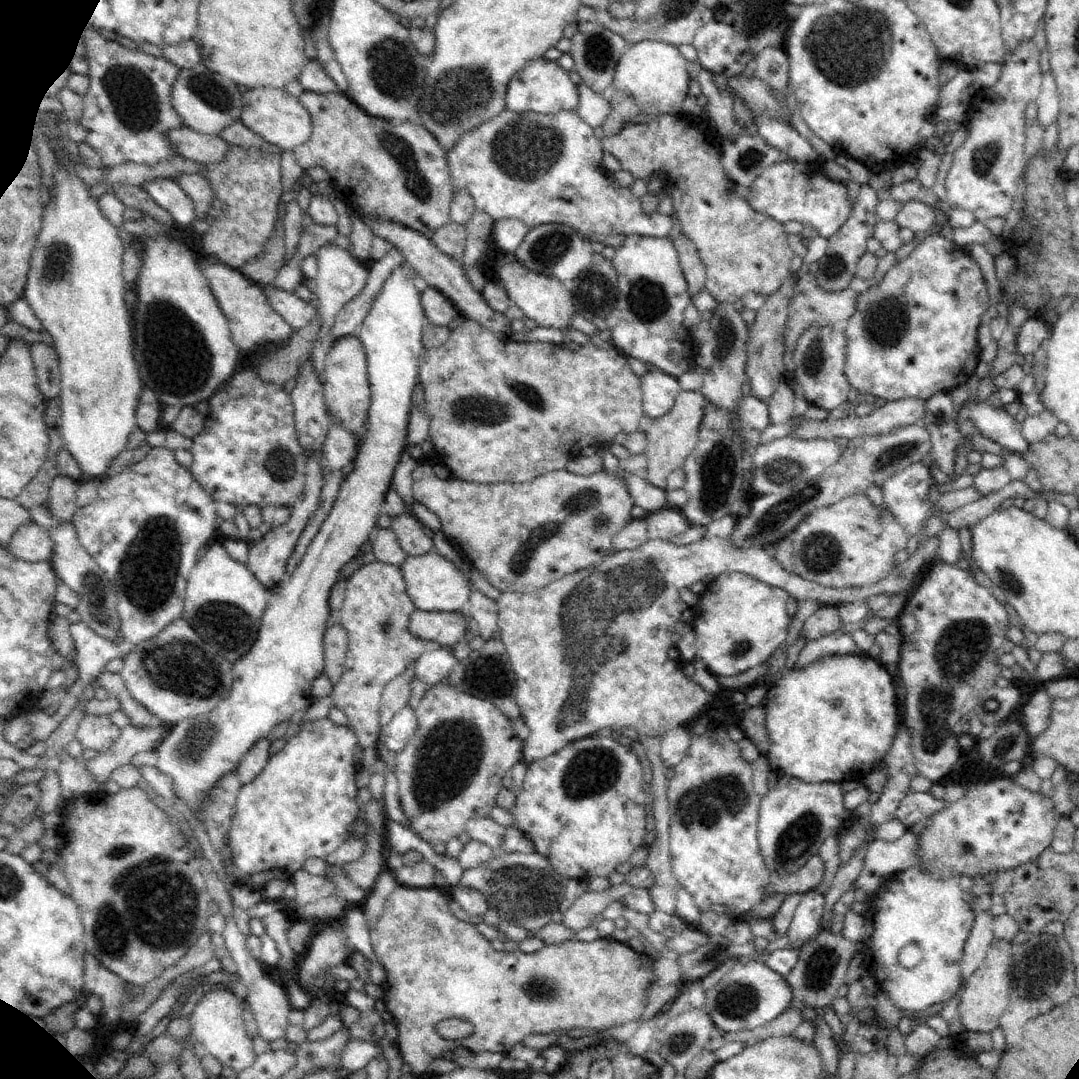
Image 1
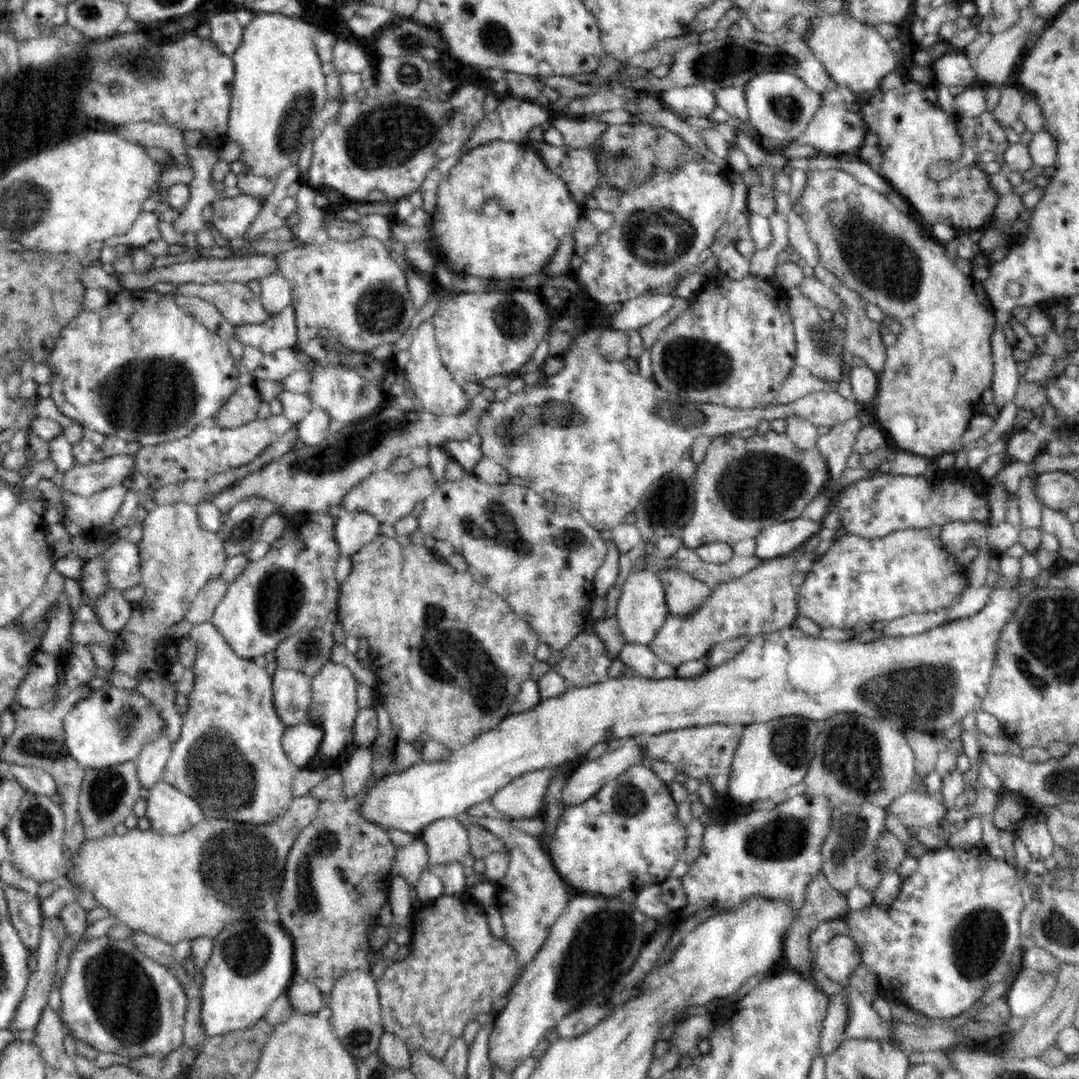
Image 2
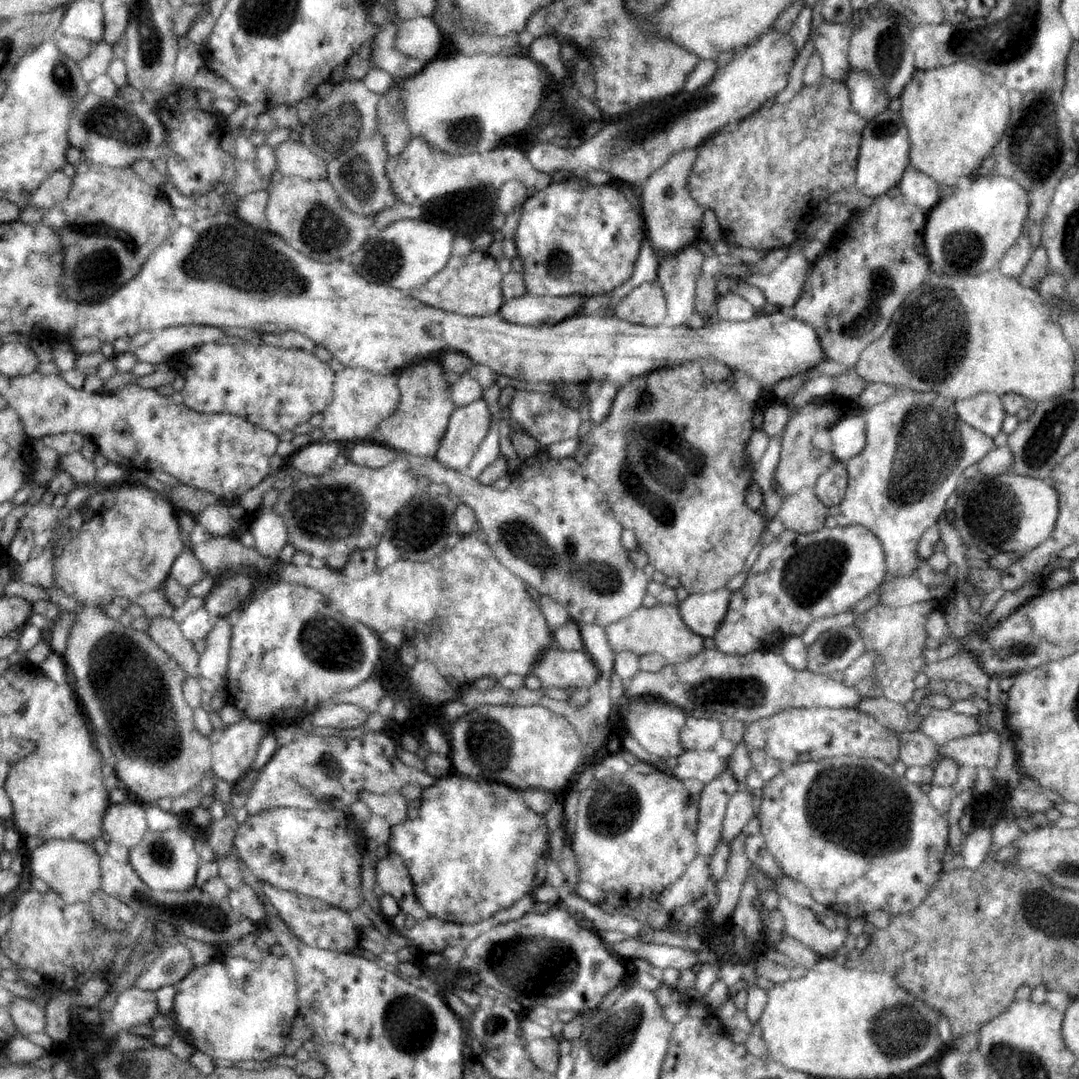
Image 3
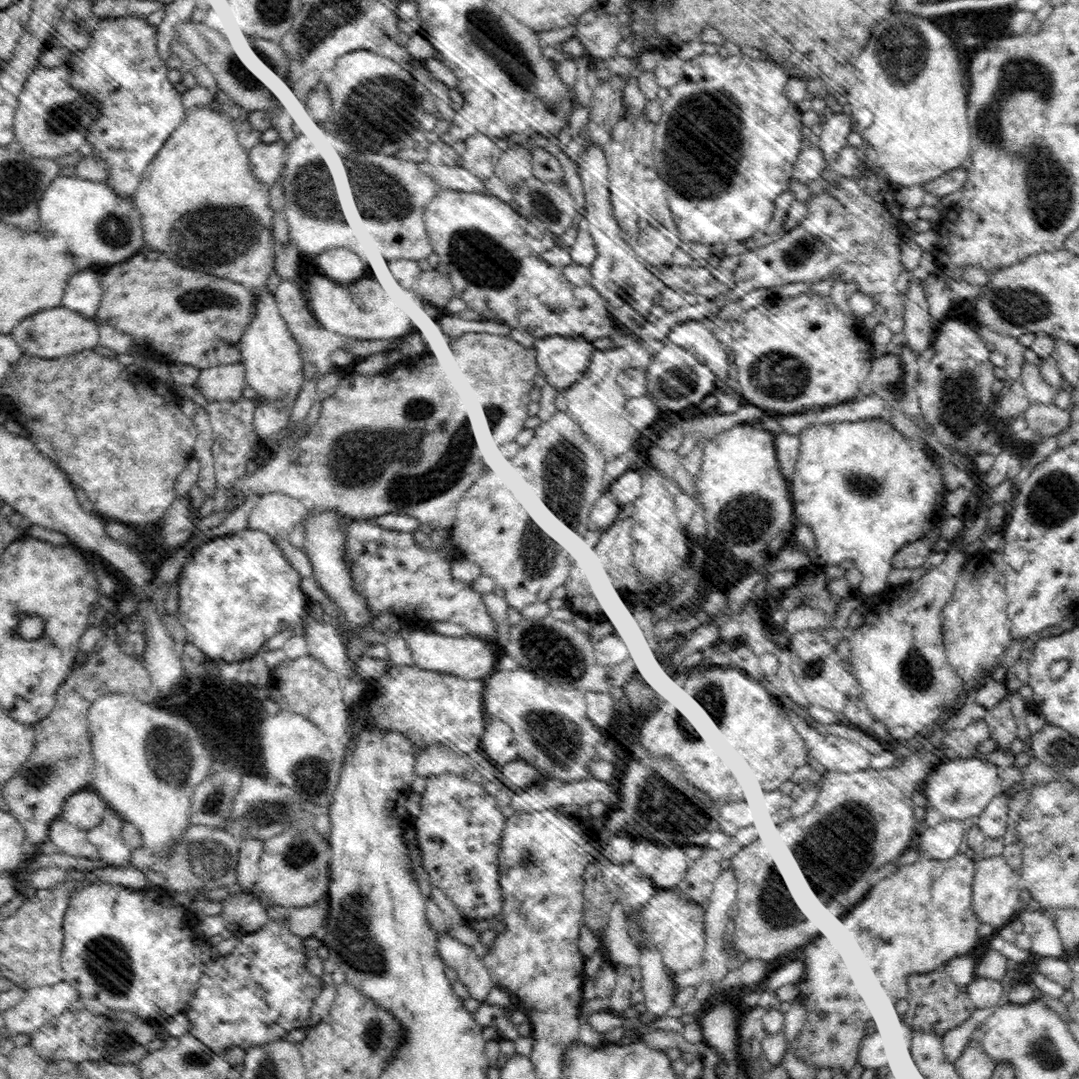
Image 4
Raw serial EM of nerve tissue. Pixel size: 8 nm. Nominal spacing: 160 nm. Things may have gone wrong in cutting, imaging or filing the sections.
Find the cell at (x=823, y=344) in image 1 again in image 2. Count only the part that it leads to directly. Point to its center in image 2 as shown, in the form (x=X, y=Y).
(x=242, y=406)

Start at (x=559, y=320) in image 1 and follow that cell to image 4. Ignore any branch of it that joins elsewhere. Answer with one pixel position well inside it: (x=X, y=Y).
(x=362, y=310)

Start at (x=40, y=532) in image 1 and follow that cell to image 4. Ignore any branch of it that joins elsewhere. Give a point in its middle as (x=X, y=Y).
(x=83, y=810)

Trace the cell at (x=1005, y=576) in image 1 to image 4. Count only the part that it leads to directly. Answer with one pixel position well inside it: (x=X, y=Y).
(x=1062, y=295)

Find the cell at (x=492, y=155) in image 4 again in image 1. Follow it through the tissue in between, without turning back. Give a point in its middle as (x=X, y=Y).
(x=691, y=266)

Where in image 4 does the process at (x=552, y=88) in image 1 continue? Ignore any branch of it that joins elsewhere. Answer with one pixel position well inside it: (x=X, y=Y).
(x=267, y=160)

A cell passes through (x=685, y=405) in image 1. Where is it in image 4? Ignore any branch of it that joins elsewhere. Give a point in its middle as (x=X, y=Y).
(x=596, y=402)

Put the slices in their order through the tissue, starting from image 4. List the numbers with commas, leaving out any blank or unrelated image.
4, 3, 2, 1

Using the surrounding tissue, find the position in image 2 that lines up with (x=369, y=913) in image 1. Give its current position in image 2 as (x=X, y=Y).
(x=941, y=454)

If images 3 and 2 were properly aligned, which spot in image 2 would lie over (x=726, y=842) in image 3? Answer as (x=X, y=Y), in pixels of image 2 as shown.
(x=258, y=323)

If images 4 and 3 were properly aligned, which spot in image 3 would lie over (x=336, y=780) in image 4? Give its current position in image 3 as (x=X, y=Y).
(x=377, y=284)

